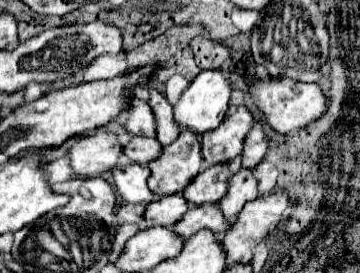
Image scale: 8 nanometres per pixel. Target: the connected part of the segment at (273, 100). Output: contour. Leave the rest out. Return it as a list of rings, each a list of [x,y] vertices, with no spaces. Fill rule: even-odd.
[[[286,77],[274,79],[274,81],[260,79],[256,83],[248,83],[248,91],[254,97],[254,105],[256,105],[256,109],[252,111],[260,113],[258,115],[260,121],[266,121],[278,133],[290,133],[296,129],[304,129],[310,123],[320,121],[328,111],[328,97],[322,91],[322,87],[316,83],[302,83],[302,81],[294,81]]]

